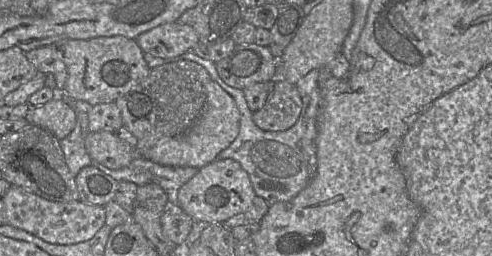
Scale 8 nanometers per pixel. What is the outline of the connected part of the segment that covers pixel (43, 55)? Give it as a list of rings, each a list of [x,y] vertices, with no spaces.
[[[47,45],[25,53],[27,60],[39,74],[52,73],[56,81],[55,93],[63,92],[67,70],[56,45]]]

